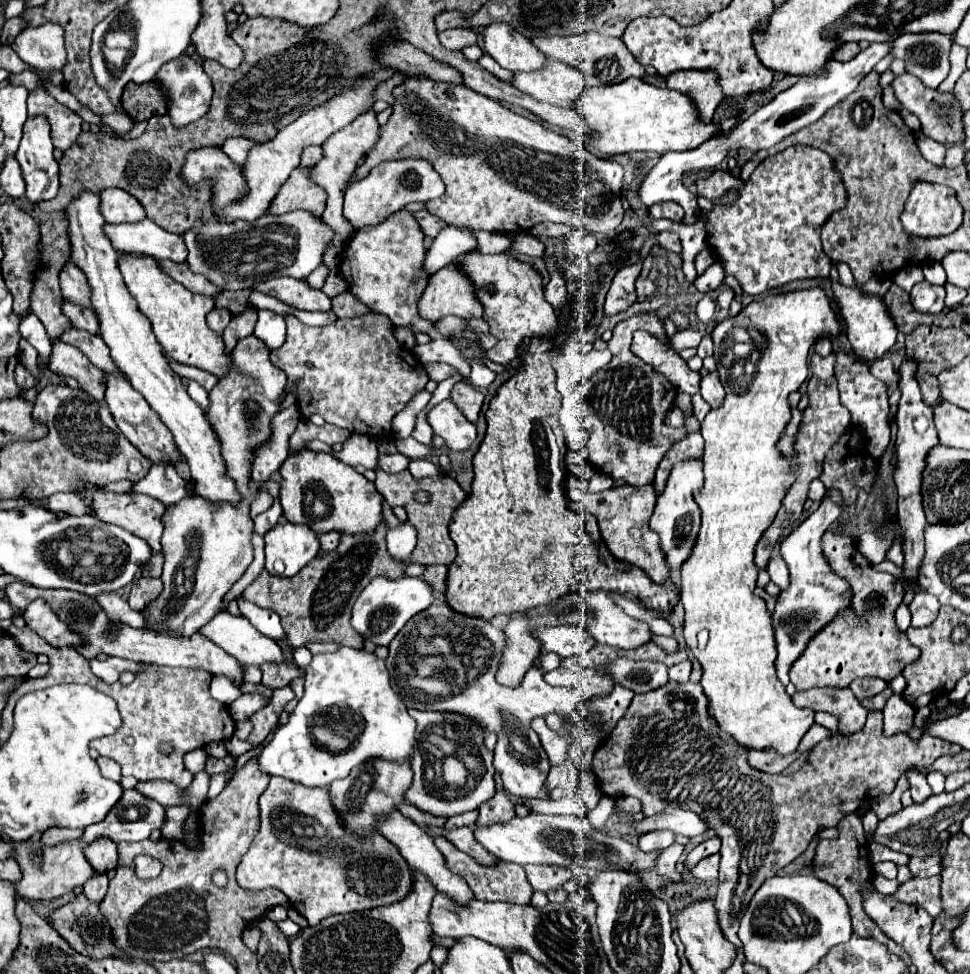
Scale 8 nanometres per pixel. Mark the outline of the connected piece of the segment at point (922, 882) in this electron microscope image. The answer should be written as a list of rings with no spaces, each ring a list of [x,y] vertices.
[[[941,876],[933,878],[911,878],[899,886],[895,894],[891,894],[895,900],[905,904],[919,904],[931,916],[939,916],[941,912],[941,894],[939,894]]]

